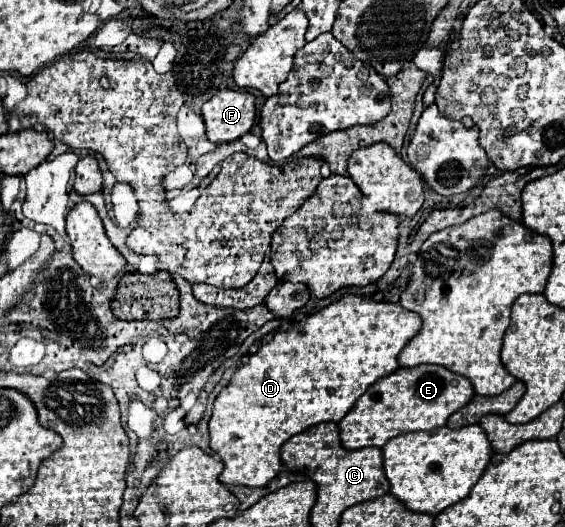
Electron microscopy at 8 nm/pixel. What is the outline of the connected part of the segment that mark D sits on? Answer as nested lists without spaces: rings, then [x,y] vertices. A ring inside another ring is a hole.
[[[352,293],[330,303],[322,311],[310,315],[302,329],[278,331],[264,343],[250,359],[232,375],[232,381],[218,393],[214,401],[214,411],[210,417],[210,447],[224,461],[224,471],[220,481],[224,485],[246,485],[264,487],[280,471],[280,447],[304,429],[334,421],[338,423],[358,401],[358,397],[378,379],[394,373],[398,365],[398,353],[404,345],[420,331],[422,319],[418,313],[404,309],[400,303],[372,301]]]

